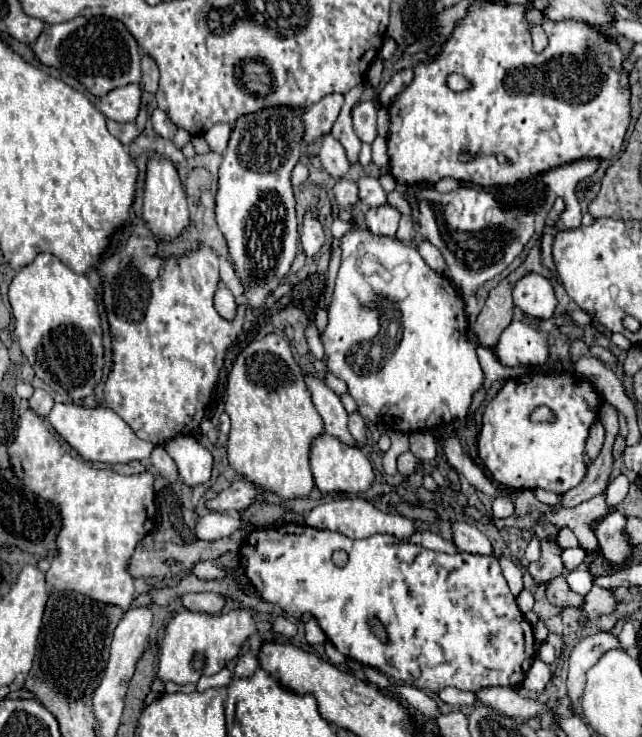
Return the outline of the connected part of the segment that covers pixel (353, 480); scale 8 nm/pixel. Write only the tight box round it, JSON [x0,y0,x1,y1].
[310,435,374,493]

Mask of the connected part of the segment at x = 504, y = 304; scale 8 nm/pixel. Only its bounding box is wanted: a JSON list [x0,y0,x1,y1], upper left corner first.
[472,279,514,347]

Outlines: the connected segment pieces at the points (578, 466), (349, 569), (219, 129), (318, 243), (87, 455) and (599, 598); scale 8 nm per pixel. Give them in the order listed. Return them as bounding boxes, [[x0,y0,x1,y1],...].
[[478,373,602,493],[240,523,536,693],[204,123,232,153],[302,221,324,255],[48,403,154,463],[582,585,616,621]]

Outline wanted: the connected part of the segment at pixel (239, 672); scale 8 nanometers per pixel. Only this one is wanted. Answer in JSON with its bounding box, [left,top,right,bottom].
[234,653,258,677]

